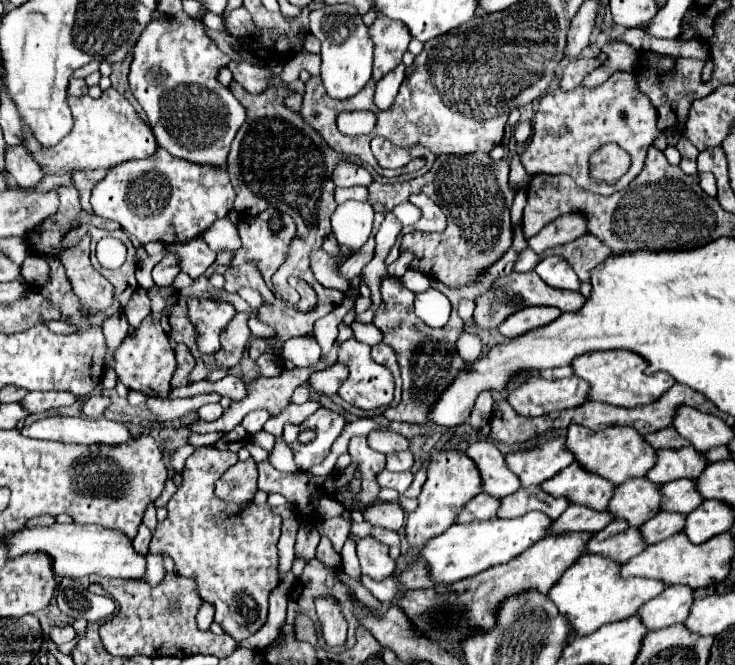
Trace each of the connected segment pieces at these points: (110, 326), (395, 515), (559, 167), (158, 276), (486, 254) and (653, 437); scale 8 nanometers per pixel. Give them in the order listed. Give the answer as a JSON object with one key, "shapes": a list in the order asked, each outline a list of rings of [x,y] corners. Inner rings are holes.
{"shapes":[[[[123,312],[113,315],[103,322],[102,330],[108,347],[105,357],[106,368],[113,363],[114,352],[124,340],[128,329],[128,321]]],[[[376,501],[364,507],[364,521],[372,527],[381,527],[391,531],[398,531],[405,524],[405,510],[398,503],[384,503]]],[[[628,71],[614,73],[604,85],[600,85],[598,89],[592,89],[592,91],[588,91],[584,87],[576,87],[574,91],[568,91],[568,93],[564,93],[560,89],[550,91],[540,99],[538,115],[536,115],[536,121],[534,121],[534,137],[532,137],[532,141],[528,143],[528,147],[522,155],[522,163],[524,163],[524,169],[528,171],[528,175],[536,175],[536,173],[570,175],[576,181],[576,185],[582,187],[582,189],[588,189],[588,191],[598,193],[598,195],[612,195],[612,193],[624,189],[642,171],[648,147],[662,133],[656,123],[658,123],[656,107],[652,105],[648,95],[644,91],[640,91],[638,77],[634,73],[628,73]],[[610,141],[618,143],[632,157],[632,165],[630,165],[628,173],[622,175],[614,185],[608,185],[606,181],[592,181],[588,177],[588,159],[590,159],[590,155],[594,151],[598,151],[604,143],[610,143]]],[[[166,255],[154,269],[152,269],[152,279],[156,281],[156,285],[172,285],[174,277],[180,273],[180,265],[176,261],[174,255]]],[[[488,153],[444,155],[438,157],[432,169],[422,177],[388,185],[372,181],[368,185],[368,201],[380,201],[388,209],[392,209],[398,203],[408,201],[412,193],[434,197],[446,215],[448,227],[442,233],[406,233],[402,237],[400,251],[412,251],[414,259],[410,263],[410,269],[418,269],[420,273],[450,287],[460,287],[478,281],[484,269],[498,261],[512,245],[510,207],[516,189],[508,185],[508,173],[508,161],[492,161]]],[[[668,427],[668,429],[660,429],[660,431],[656,431],[656,433],[650,433],[648,437],[644,437],[652,447],[654,445],[662,445],[662,447],[654,447],[654,449],[682,449],[682,447],[686,447],[686,445],[690,445],[686,439],[682,439],[672,427]]]]}

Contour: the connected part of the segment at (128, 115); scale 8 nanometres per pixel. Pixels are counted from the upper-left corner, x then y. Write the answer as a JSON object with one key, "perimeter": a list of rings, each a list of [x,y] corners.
{"perimeter":[[[114,87],[106,89],[102,93],[100,99],[92,99],[90,95],[84,95],[84,97],[68,97],[68,105],[70,105],[70,111],[72,111],[72,117],[74,117],[74,127],[72,131],[60,141],[56,143],[54,147],[48,147],[44,149],[32,135],[32,131],[28,129],[28,125],[22,123],[24,127],[24,143],[32,155],[32,159],[42,167],[44,173],[54,173],[54,175],[72,175],[74,171],[80,171],[80,169],[112,169],[114,165],[120,165],[124,161],[132,161],[132,159],[144,159],[144,157],[150,157],[156,149],[156,139],[154,139],[154,133],[152,129],[138,117],[138,113],[134,111],[134,107],[128,103],[128,99],[124,95],[120,95]]]}

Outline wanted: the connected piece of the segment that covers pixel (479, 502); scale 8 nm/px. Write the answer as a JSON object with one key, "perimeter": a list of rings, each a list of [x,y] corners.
{"perimeter":[[[478,493],[476,497],[472,497],[464,505],[464,509],[460,511],[460,515],[456,517],[454,523],[470,523],[470,521],[492,519],[492,517],[496,517],[498,505],[500,505],[500,501],[496,501],[494,497],[488,497],[486,493]]]}

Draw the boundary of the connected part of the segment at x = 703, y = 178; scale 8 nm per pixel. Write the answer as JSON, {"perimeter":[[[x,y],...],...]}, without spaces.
{"perimeter":[[[700,173],[700,187],[704,189],[704,193],[708,193],[710,197],[716,197],[716,179],[712,177],[712,173]]]}

